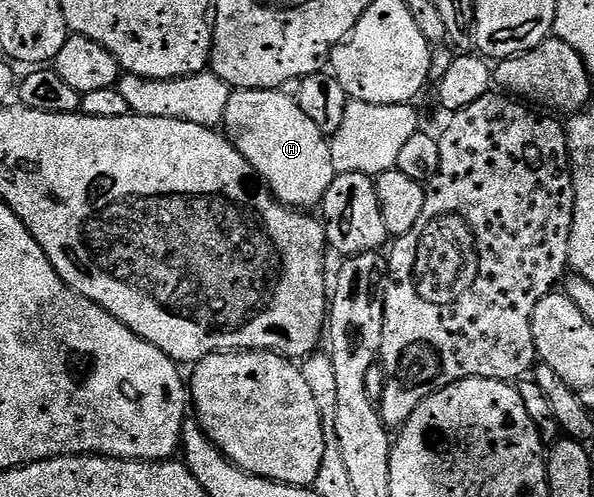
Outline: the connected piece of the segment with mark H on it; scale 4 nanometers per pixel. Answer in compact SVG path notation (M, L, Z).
M237 89L233 92L230 103L226 103L222 129L236 150L256 170L260 180L283 205L301 211L312 211L315 205L317 208L323 202L326 191L330 191L330 183L334 183L337 174L332 162L332 146L329 138L314 124L314 119L302 111L295 96L287 97L284 91L275 89Z

